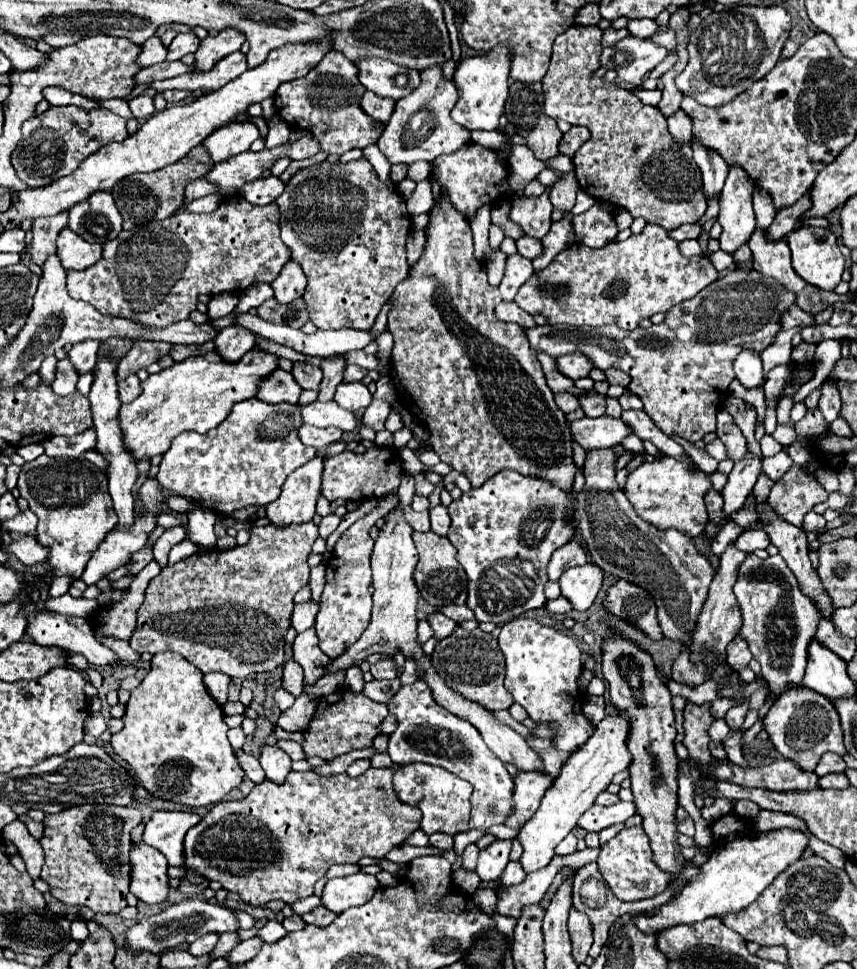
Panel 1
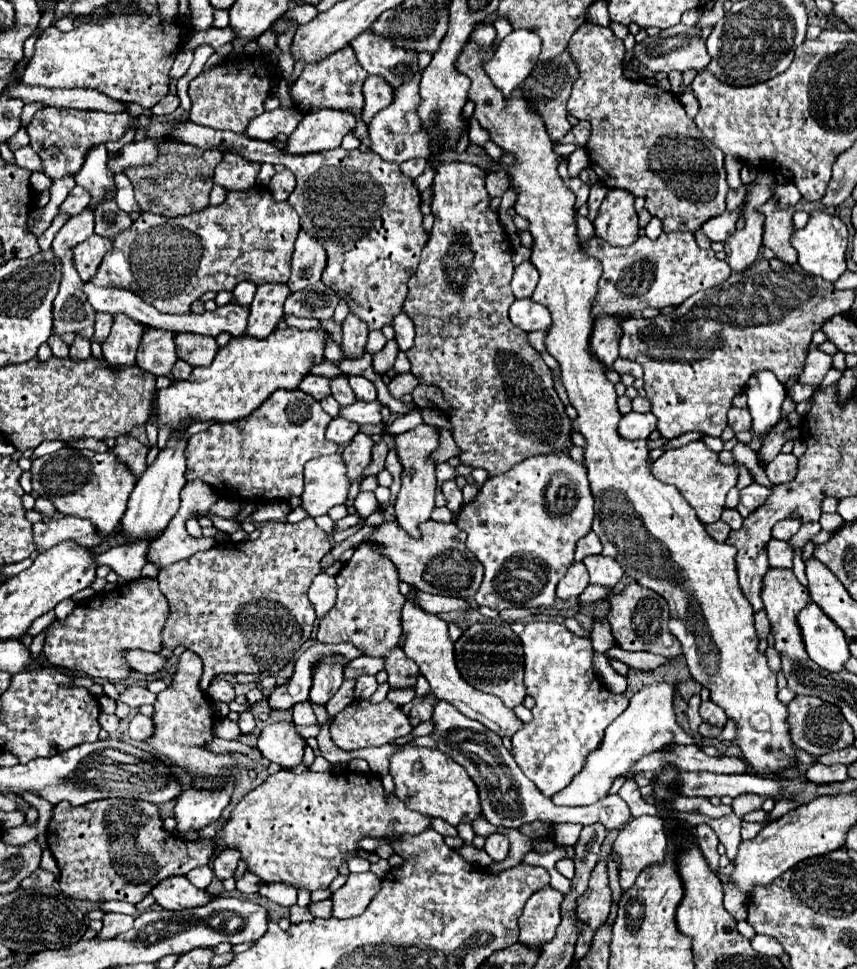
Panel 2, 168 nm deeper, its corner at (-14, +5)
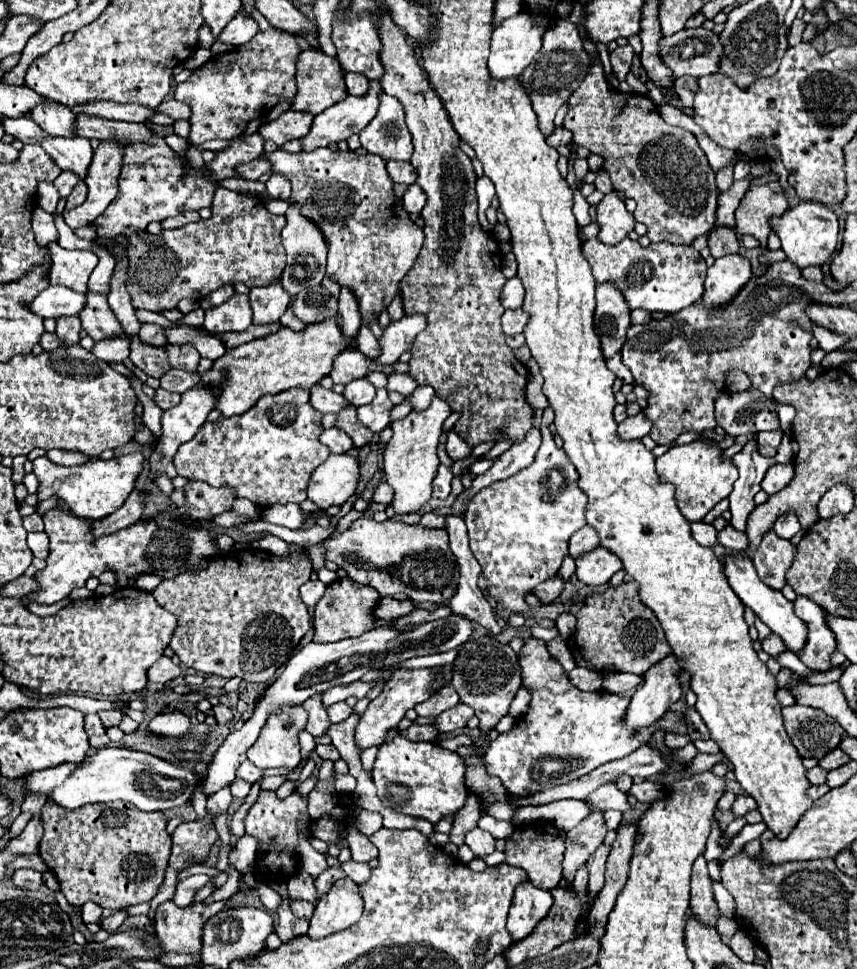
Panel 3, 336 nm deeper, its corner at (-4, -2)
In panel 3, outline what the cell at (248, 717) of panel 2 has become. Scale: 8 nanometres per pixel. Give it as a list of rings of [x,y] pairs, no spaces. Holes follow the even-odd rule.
[[[219,703],[219,705],[213,707],[213,715],[215,715],[215,719],[217,719],[217,723],[221,727],[227,727],[233,721],[233,711],[227,705],[223,705],[223,703]]]

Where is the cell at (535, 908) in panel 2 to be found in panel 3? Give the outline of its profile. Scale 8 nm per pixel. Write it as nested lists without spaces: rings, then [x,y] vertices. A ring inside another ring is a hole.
[[[521,883],[515,889],[515,897],[511,903],[511,911],[507,917],[507,931],[513,941],[521,941],[535,931],[537,923],[545,919],[549,907],[553,905],[553,897],[549,891],[535,887],[533,883]]]

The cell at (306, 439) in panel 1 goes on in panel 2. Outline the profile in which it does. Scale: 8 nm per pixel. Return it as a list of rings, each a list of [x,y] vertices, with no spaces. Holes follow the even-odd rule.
[[[333,418],[327,428],[327,440],[333,440],[339,446],[345,446],[357,432],[359,432],[359,424],[349,422],[345,418]]]

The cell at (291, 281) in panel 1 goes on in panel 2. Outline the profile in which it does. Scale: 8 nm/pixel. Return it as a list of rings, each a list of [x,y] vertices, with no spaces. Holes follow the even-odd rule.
[[[301,230],[297,240],[295,240],[291,278],[287,282],[291,292],[299,292],[305,286],[311,286],[311,284],[319,282],[325,266],[327,266],[325,248],[309,232]]]

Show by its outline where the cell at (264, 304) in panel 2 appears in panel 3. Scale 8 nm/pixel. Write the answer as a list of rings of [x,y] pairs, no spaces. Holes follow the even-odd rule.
[[[273,283],[267,287],[253,287],[249,301],[253,309],[253,325],[269,325],[279,321],[285,313],[291,295],[281,287],[281,283]]]

